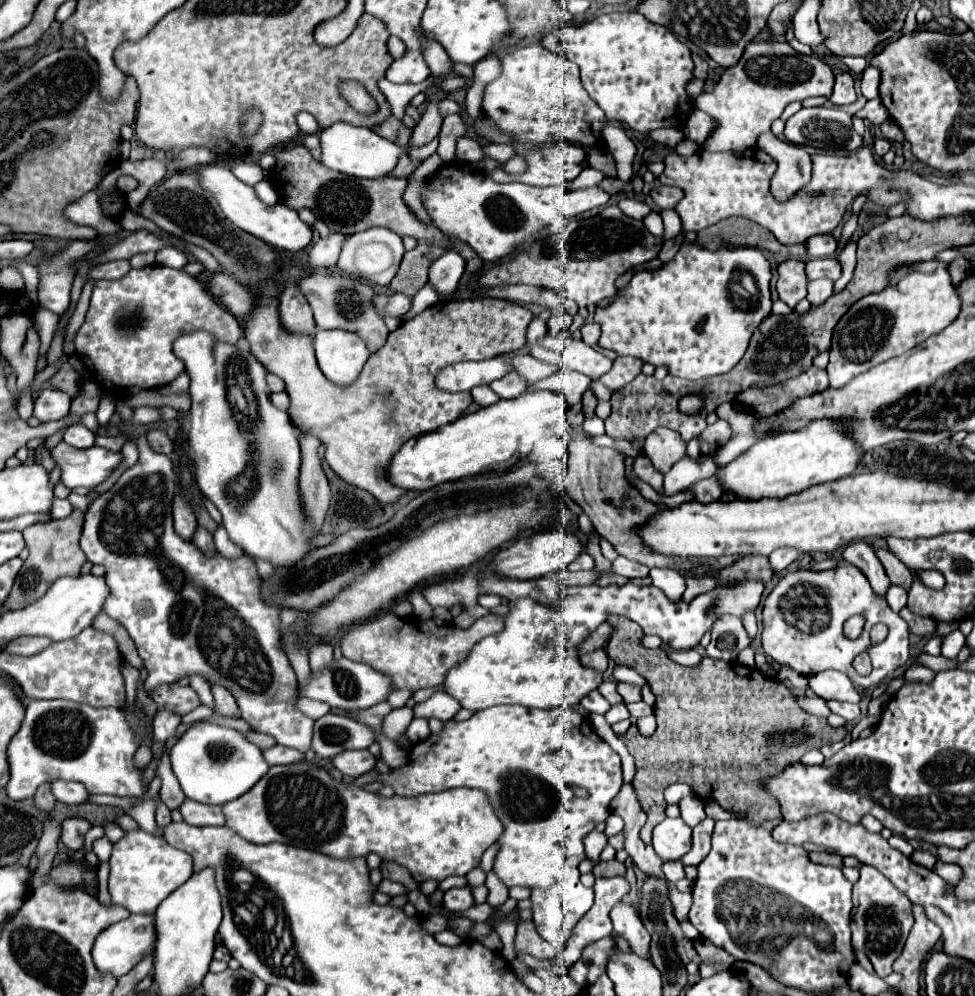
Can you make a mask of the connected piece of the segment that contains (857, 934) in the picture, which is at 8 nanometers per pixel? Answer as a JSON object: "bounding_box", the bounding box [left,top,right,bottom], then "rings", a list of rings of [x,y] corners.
{"bounding_box":[851,866,913,978],"rings":[[[873,866],[861,868],[861,878],[855,888],[857,906],[851,920],[851,936],[853,936],[853,948],[859,952],[865,952],[871,960],[877,976],[885,978],[889,976],[891,964],[901,954],[901,948],[907,940],[907,934],[913,926],[913,914],[911,914],[911,902],[909,898],[897,890],[879,870]]]}

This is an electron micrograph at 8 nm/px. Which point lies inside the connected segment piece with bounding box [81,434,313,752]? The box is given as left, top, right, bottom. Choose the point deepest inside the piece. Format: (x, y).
(188, 613)

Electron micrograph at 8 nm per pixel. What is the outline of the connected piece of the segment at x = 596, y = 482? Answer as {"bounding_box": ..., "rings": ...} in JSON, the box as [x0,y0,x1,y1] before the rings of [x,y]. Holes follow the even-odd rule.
{"bounding_box":[561,432,739,598],"rings":[[[573,432],[571,434],[571,442],[569,442],[569,470],[561,482],[561,488],[569,492],[569,496],[583,508],[583,512],[591,518],[593,528],[607,538],[615,550],[629,558],[629,560],[637,560],[649,568],[657,566],[657,568],[673,568],[677,572],[681,572],[685,576],[685,592],[683,598],[695,598],[701,592],[709,592],[709,588],[713,588],[713,584],[717,584],[717,572],[731,566],[739,556],[723,556],[719,560],[701,560],[701,558],[687,558],[681,560],[677,556],[665,556],[659,554],[655,550],[651,550],[649,546],[643,544],[643,540],[637,536],[637,528],[645,526],[647,520],[651,520],[659,510],[665,510],[665,504],[657,504],[651,502],[647,498],[643,498],[637,492],[629,492],[627,488],[627,478],[625,478],[625,456],[613,448],[599,448],[595,446],[587,434],[579,434]],[[629,492],[631,498],[627,502],[621,500],[621,494]],[[699,566],[707,566],[707,570],[703,572],[703,576],[695,576],[693,570]]]}

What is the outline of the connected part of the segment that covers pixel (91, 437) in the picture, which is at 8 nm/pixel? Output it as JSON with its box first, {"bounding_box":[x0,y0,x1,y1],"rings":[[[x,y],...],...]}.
{"bounding_box":[63,424,95,448],"rings":[[[73,424],[65,430],[63,442],[67,442],[73,448],[89,448],[95,444],[95,434],[89,428],[85,428],[83,424]]]}

